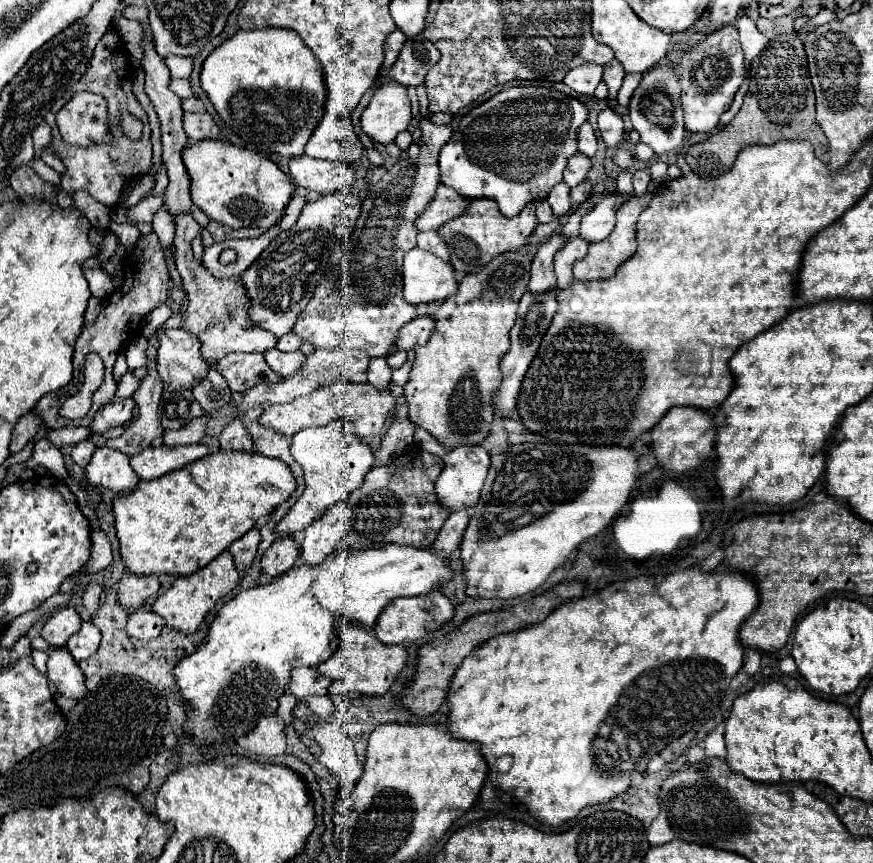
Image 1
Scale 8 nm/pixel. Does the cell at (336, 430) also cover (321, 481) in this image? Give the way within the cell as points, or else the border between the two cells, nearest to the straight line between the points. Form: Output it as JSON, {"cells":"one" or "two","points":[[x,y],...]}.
{"cells":"one","points":[[322,470]]}

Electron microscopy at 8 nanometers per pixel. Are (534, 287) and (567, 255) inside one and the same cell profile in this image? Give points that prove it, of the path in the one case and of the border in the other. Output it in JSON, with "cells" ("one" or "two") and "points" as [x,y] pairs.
{"cells":"two","points":[[557,289],[557,278],[553,269],[554,258],[558,250],[567,242],[567,239]]}

